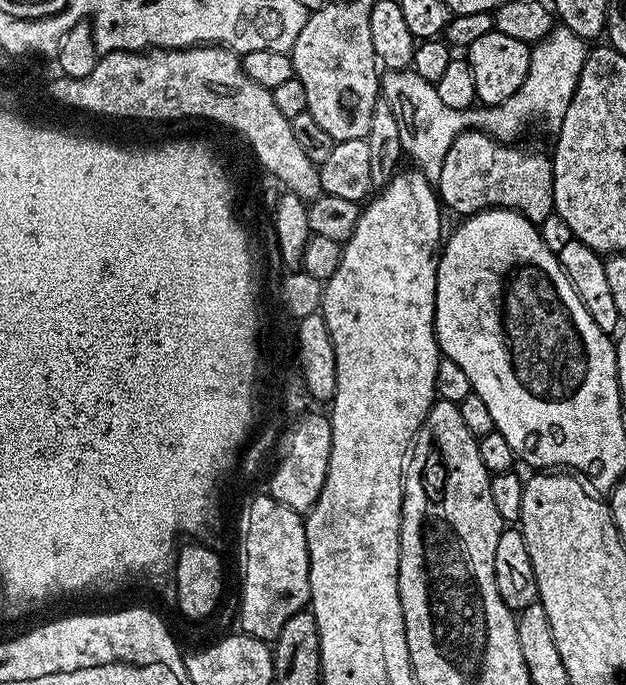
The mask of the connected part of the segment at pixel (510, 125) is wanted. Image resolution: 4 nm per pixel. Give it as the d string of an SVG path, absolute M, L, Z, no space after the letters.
M556 26L531 45L530 51L532 57L526 82L522 82L514 95L501 104L473 106L466 110L450 110L450 106L438 98L436 85L411 68L394 68L381 75L382 99L388 103L390 110L394 110L394 118L398 118L398 134L402 134L405 157L416 163L413 165L424 173L427 180L437 180L444 169L450 142L466 131L479 130L501 142L516 142L535 120L543 116L552 130L559 129L566 114L566 106L570 106L570 98L578 86L578 78L582 74L589 49L581 36L575 36L569 28Z

